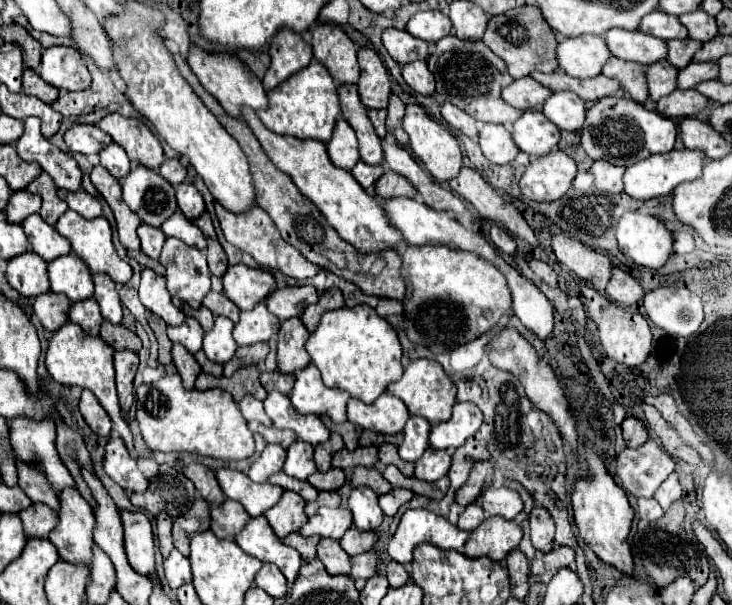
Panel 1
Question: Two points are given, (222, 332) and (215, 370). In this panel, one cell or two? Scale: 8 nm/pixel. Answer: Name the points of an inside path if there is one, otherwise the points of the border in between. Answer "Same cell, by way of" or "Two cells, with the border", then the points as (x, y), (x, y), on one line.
Two cells, with the border (202, 349), (206, 353), (206, 356), (212, 362), (217, 362), (218, 364), (223, 365)

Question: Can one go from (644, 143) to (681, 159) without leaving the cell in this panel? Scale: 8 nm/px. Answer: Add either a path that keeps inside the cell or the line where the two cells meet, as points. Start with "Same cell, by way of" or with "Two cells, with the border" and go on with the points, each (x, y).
Two cells, with the border (625, 169), (654, 154), (665, 154), (675, 148)

